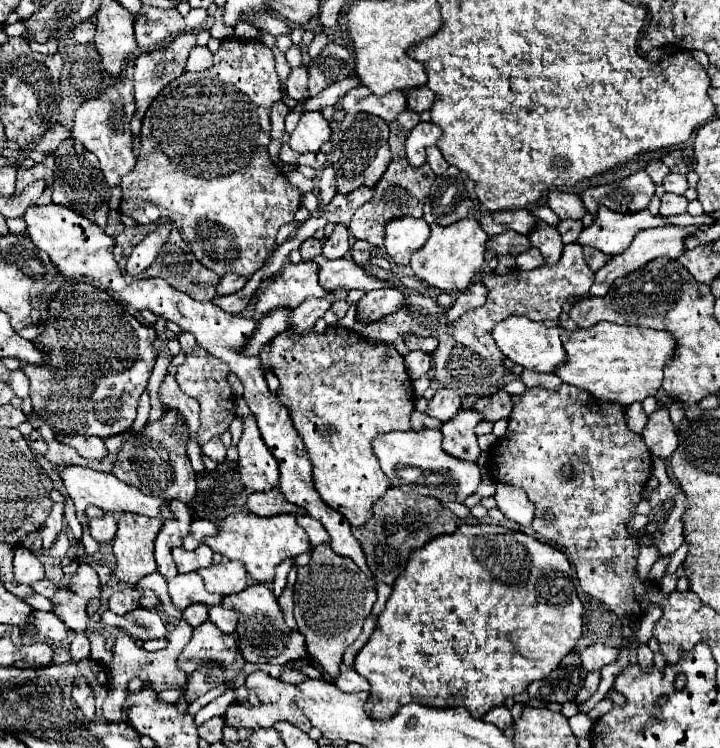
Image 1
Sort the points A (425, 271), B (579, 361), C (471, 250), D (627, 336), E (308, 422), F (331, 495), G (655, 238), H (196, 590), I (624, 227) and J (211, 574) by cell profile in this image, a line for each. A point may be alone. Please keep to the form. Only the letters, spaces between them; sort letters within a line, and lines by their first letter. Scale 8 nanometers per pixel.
A C
B D
E F
G
H
I
J

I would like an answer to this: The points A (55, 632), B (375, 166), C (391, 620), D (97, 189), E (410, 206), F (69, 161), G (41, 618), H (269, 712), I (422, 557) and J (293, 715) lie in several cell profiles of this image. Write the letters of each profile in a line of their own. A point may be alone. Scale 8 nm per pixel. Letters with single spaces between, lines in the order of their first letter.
A G
B
C I
D F
E
H J

